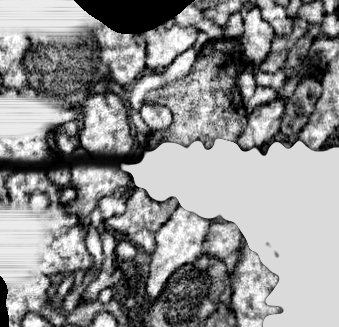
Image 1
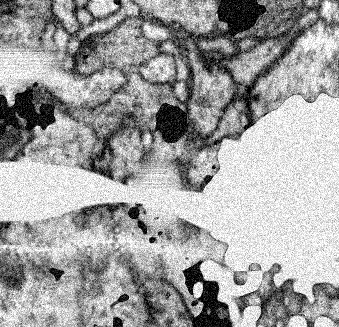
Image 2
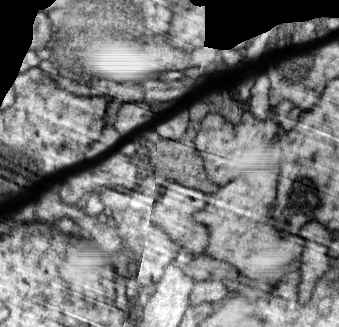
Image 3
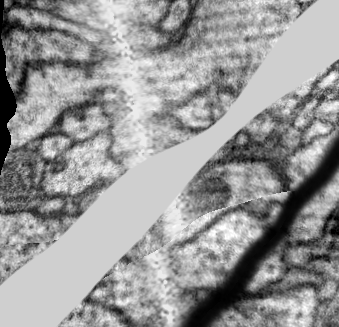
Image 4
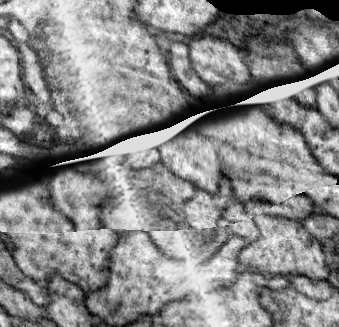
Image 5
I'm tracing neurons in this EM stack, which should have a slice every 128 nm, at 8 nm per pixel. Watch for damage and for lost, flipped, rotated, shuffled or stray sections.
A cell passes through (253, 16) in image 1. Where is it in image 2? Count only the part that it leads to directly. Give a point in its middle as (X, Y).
(65, 10)

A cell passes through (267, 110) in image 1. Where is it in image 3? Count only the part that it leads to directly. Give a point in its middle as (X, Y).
(228, 153)

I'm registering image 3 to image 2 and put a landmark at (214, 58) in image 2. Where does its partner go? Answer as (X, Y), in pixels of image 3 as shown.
(143, 89)

